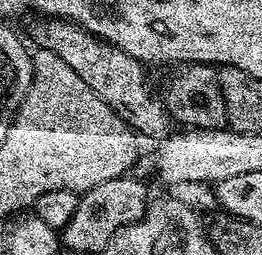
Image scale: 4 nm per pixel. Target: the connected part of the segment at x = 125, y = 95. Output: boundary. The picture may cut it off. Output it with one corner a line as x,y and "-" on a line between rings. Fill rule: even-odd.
46,18
44,24
46,27
37,45
56,52
56,56
60,56
60,60
64,60
64,64
68,64
68,68
72,68
72,72
76,72
76,76
80,76
80,80
84,80
84,84
88,84
88,88
92,88
92,92
96,92
96,96
100,96
100,100
104,100
104,104
108,104
108,108
119,114
143,139
161,139
171,129
172,119
165,101
150,91
146,83
147,67
143,63
65,18

